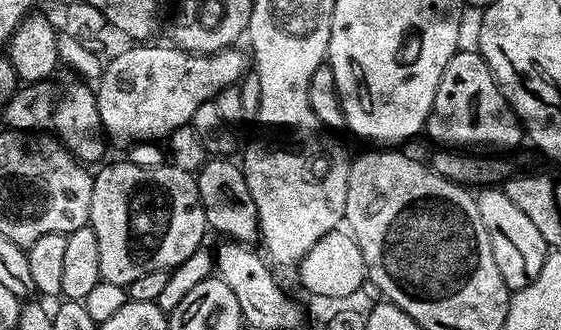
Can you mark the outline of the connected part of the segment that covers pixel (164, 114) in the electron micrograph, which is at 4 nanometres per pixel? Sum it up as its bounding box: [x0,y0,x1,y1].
[97,46,249,142]

